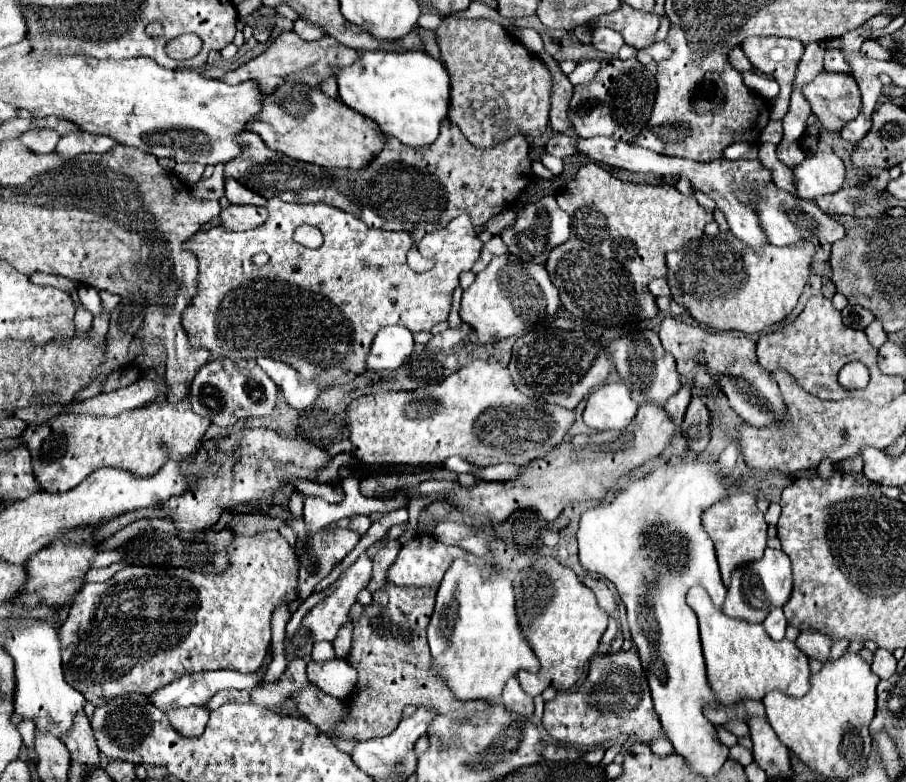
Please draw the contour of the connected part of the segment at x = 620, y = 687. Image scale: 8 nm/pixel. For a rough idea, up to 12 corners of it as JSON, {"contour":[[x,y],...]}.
{"contour":[[637,651],[595,655],[545,703],[559,743],[663,737]]}

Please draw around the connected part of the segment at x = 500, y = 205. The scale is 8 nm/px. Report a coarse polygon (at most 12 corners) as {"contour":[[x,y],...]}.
{"contour":[[449,119],[389,137],[359,171],[295,161],[245,131],[225,177],[431,233],[511,209],[533,177],[515,135],[473,147]]}

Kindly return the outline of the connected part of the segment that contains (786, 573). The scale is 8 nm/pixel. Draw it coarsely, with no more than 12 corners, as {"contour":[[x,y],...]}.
{"contour":[[789,557],[763,559],[733,573],[723,613],[761,623],[789,601]]}

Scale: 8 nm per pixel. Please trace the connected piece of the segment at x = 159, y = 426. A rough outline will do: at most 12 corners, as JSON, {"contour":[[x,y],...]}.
{"contour":[[189,399],[63,413],[21,443],[47,493],[101,467],[191,459],[211,421]]}

